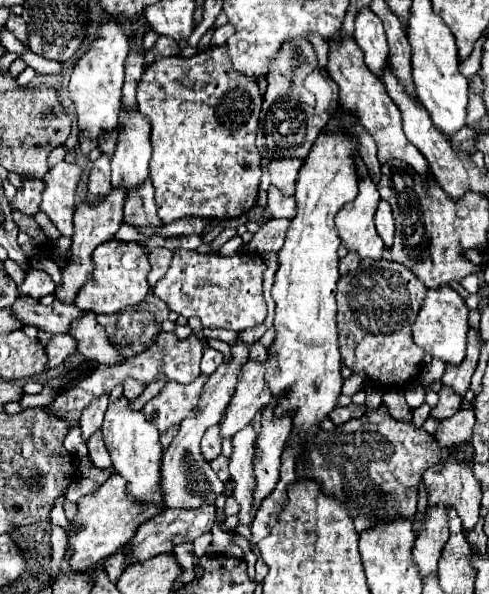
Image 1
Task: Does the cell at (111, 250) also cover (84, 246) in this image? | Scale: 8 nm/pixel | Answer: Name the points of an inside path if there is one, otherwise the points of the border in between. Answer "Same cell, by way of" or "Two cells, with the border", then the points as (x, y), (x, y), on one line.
Two cells, with the border (74, 303), (78, 291), (93, 274), (95, 267), (93, 254), (96, 247), (114, 238)

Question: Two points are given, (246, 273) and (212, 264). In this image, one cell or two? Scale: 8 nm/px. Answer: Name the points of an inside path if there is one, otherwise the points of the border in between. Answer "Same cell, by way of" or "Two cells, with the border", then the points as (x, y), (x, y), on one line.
Same cell, by way of (212, 273)

